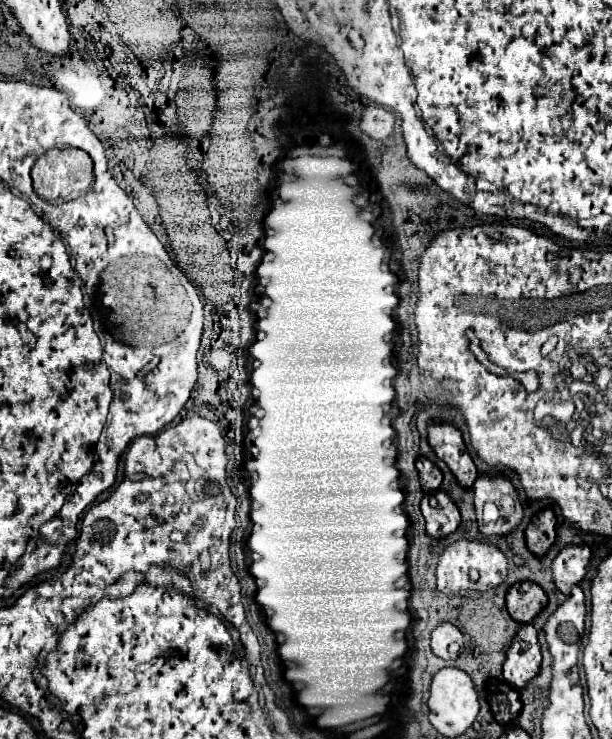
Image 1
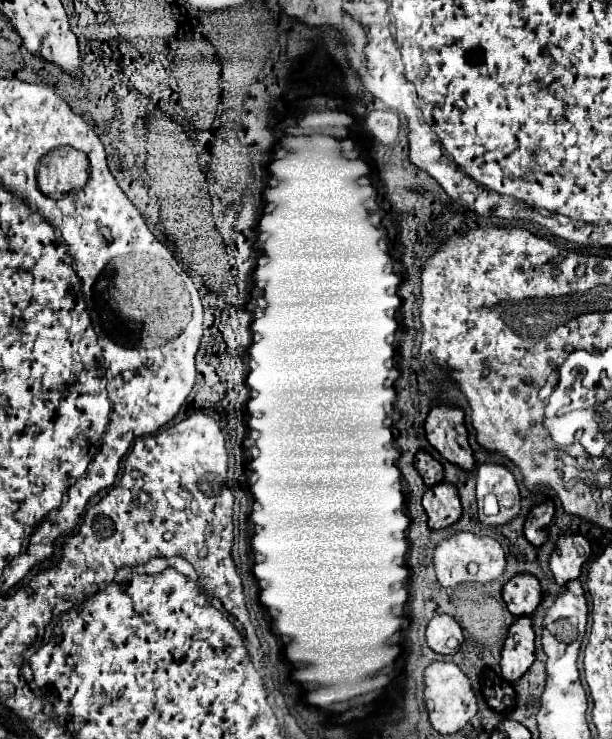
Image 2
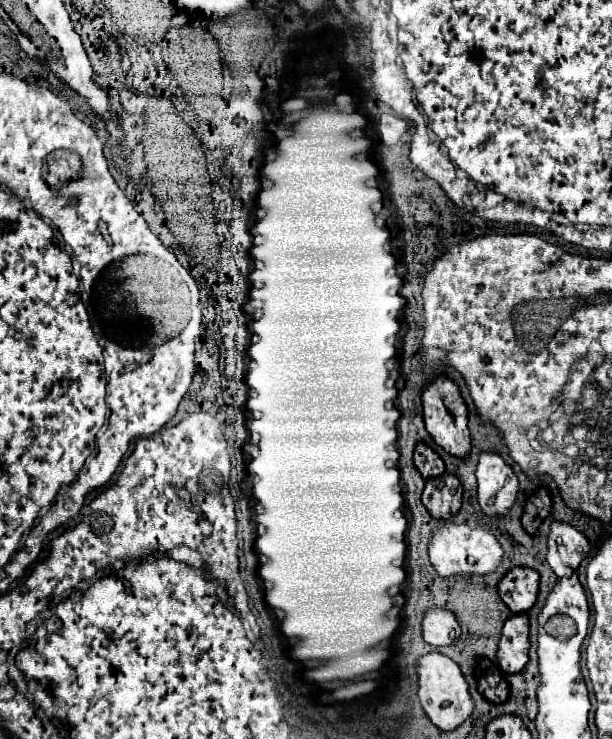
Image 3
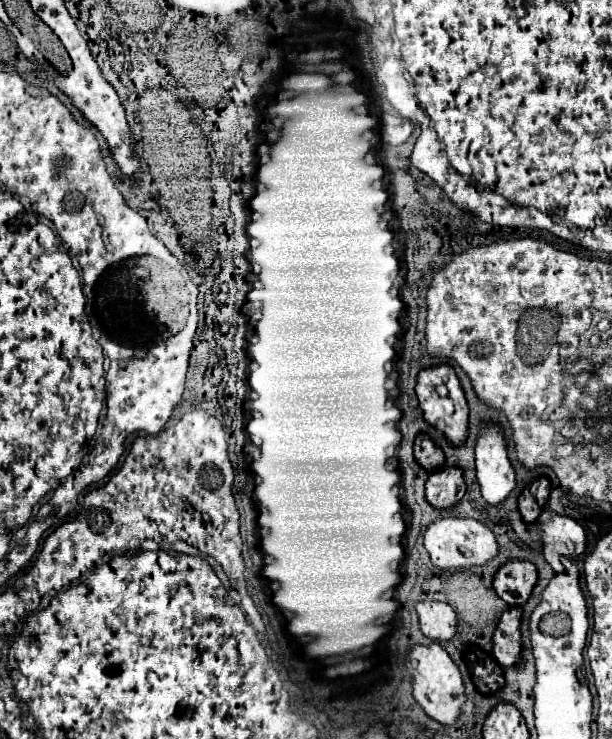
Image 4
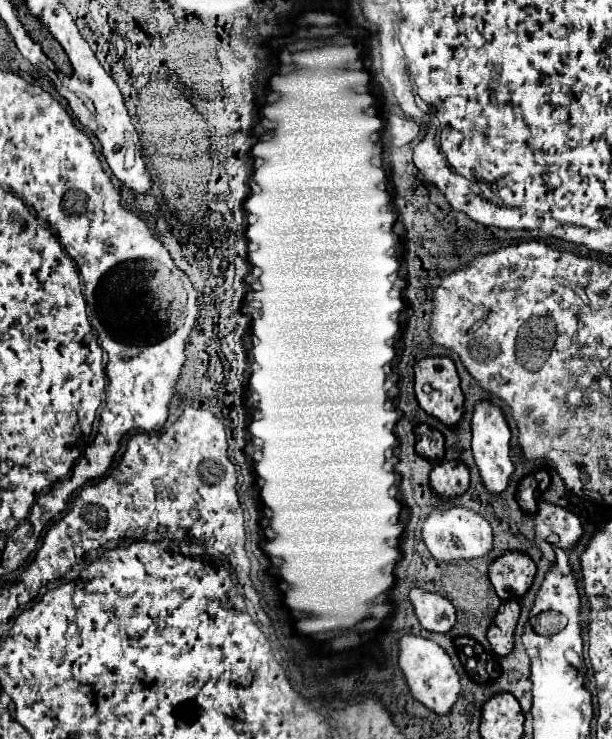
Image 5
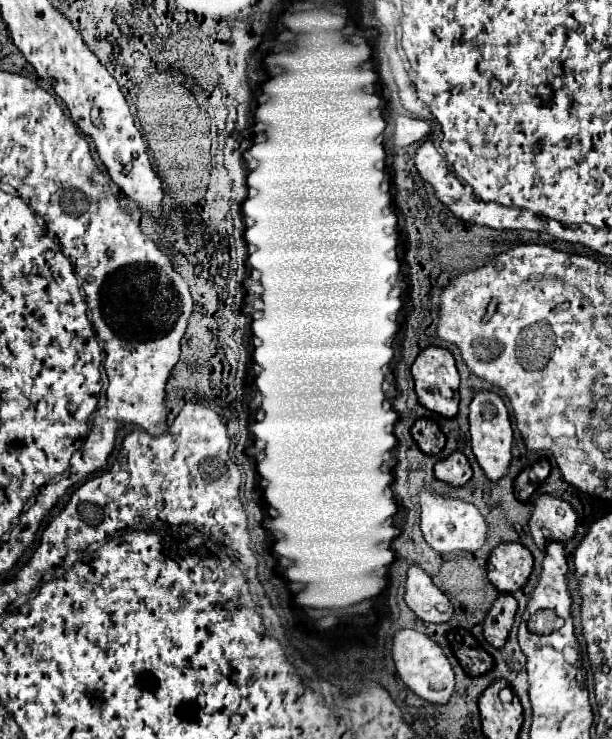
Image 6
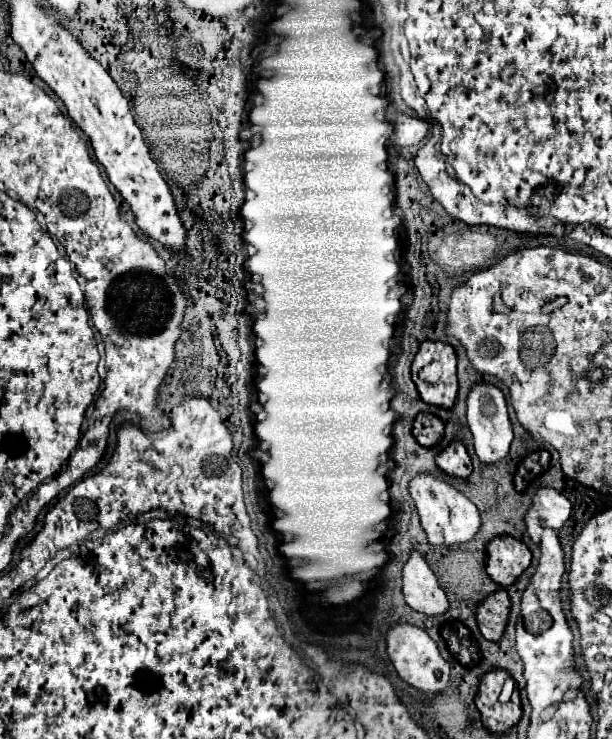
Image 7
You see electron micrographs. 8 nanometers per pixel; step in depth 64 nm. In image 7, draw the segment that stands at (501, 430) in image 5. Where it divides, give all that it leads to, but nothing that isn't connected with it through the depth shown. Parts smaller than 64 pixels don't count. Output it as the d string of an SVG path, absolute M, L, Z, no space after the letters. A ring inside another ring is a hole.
M488 382L472 384L472 388L468 392L466 416L468 416L470 432L474 436L474 450L476 450L478 458L484 464L492 464L492 462L498 462L500 458L504 458L508 454L508 448L512 442L512 424L508 418L508 406L506 406L506 398L504 398L502 390Z

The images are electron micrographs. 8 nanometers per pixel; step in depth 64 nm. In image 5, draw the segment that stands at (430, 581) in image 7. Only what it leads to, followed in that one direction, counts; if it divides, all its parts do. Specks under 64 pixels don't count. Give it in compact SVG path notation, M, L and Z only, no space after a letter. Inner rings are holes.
M414 584L408 598L422 628L430 632L448 632L448 628L452 628L452 624L456 622L456 610L444 596L422 590L418 584Z

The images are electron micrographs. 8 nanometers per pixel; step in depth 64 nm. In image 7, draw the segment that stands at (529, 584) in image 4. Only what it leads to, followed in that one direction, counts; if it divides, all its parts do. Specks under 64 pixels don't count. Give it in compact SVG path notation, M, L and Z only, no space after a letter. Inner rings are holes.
M496 536L486 544L486 572L502 586L510 586L528 568L532 554L514 536Z

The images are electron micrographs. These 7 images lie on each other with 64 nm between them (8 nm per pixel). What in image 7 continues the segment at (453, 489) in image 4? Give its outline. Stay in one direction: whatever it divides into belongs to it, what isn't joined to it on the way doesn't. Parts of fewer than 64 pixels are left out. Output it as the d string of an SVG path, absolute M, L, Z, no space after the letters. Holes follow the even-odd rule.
M454 438L438 456L436 456L438 468L442 468L446 474L466 478L472 472L472 460L468 456L468 450L460 438Z

